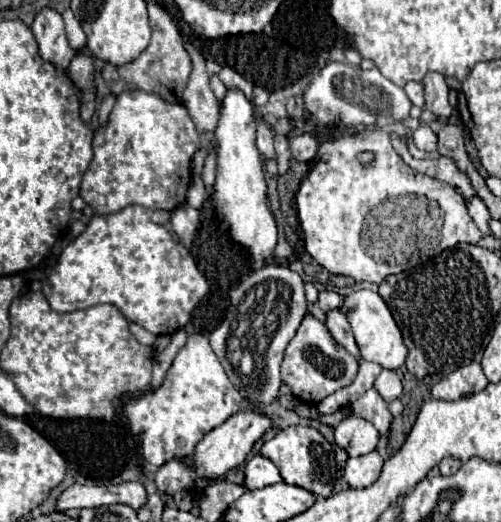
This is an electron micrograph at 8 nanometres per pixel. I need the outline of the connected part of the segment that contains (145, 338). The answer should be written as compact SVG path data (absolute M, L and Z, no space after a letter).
M129 324L129 330L131 330L131 334L141 342L141 344L145 344L145 346L151 346L153 342L155 342L155 334L151 334L151 332L147 332L145 328L141 328L139 324Z

